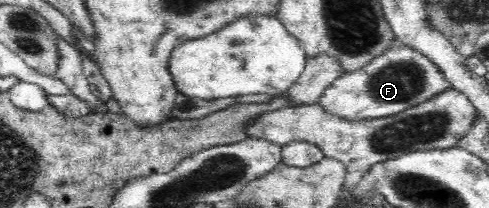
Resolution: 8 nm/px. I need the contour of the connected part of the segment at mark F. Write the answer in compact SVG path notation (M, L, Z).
M398 45L373 59L367 67L338 77L322 93L318 105L326 114L347 122L365 122L388 117L424 103L452 86L440 74L439 68L427 57L409 47Z

